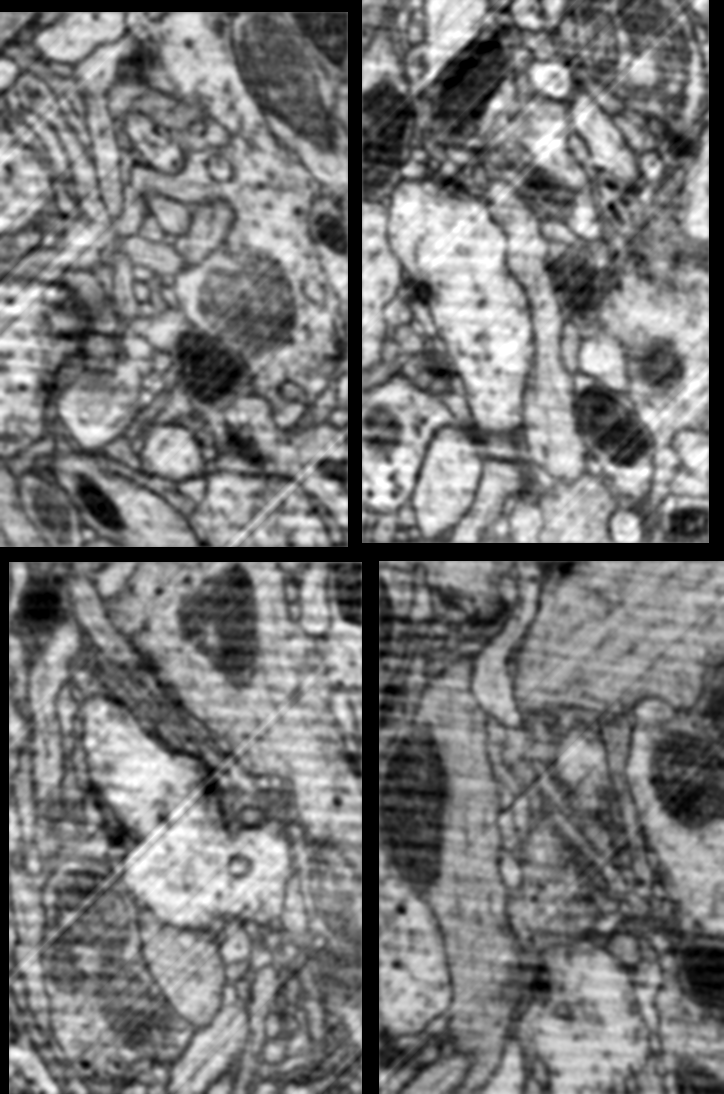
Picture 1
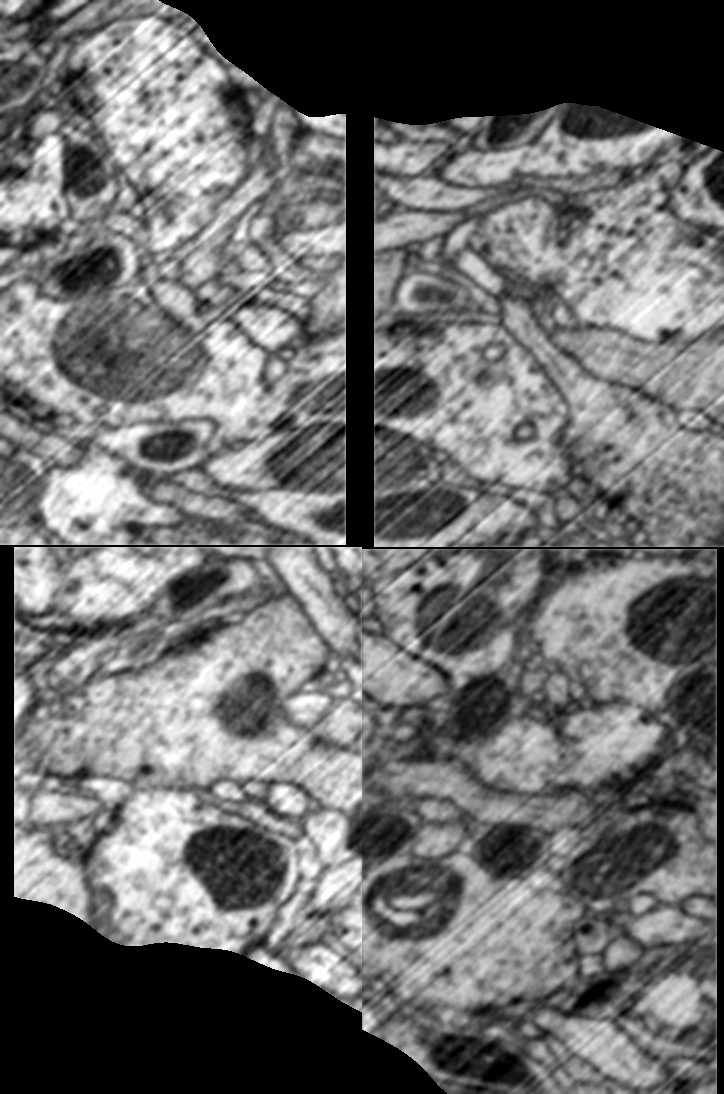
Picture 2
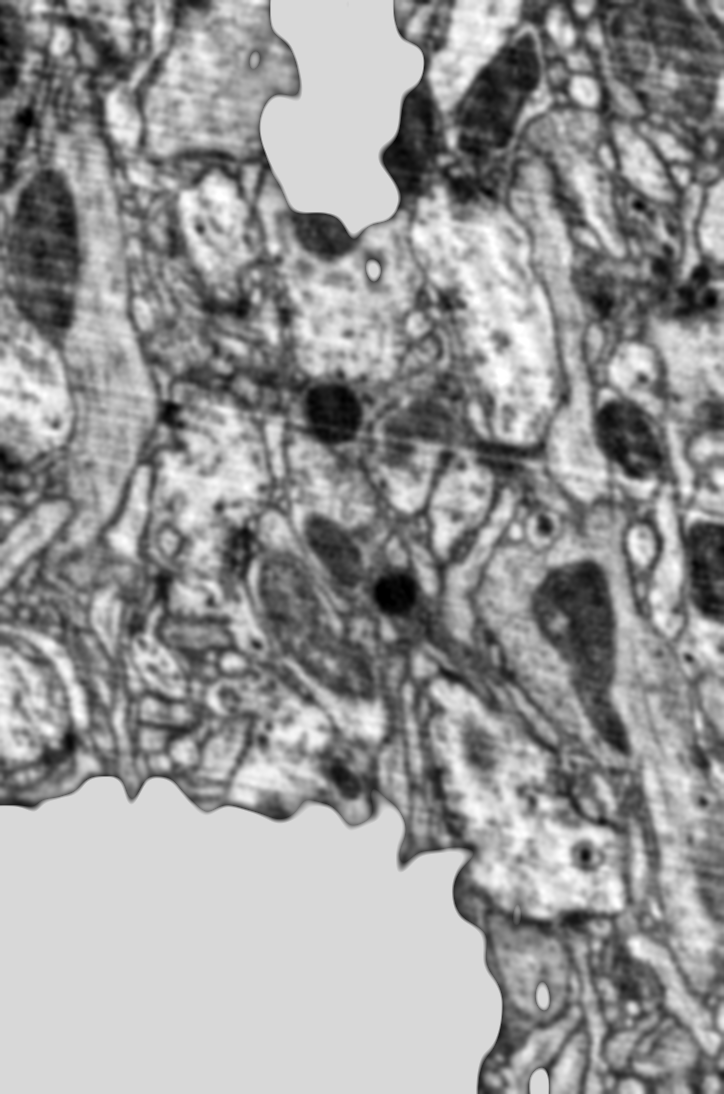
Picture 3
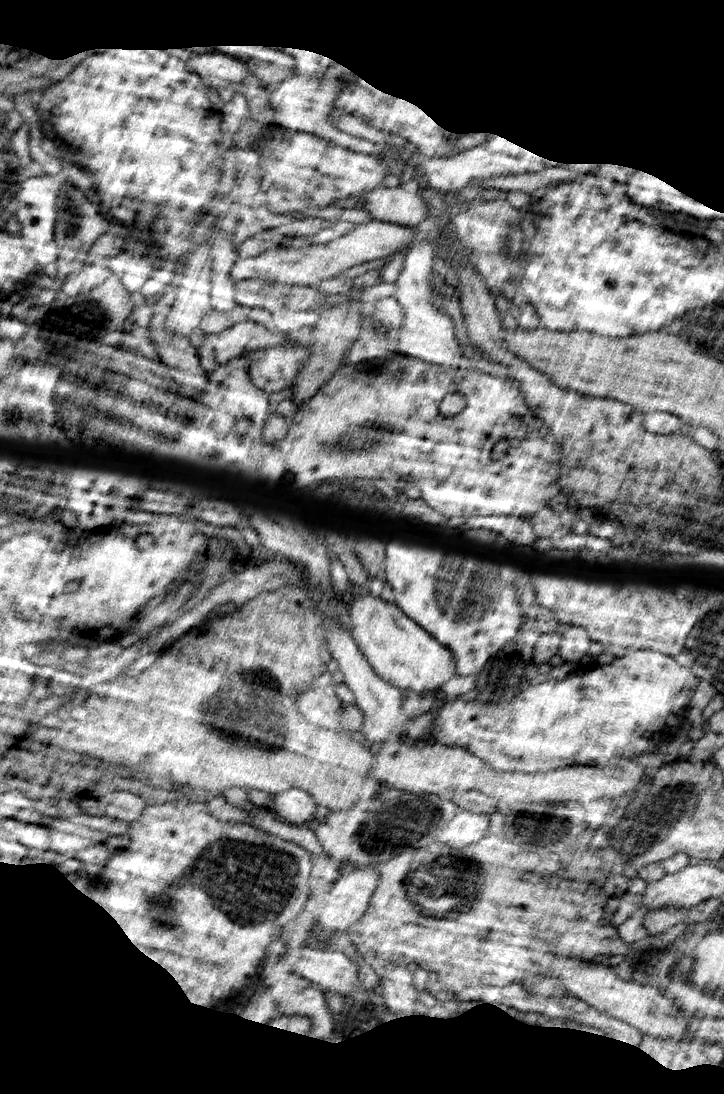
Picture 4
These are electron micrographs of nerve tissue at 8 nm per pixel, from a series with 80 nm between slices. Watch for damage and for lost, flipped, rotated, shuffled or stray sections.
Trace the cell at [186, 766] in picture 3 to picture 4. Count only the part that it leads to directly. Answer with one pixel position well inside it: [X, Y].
[213, 352]

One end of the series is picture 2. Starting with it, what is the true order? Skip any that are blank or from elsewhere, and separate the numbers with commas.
2, 4, 1, 3

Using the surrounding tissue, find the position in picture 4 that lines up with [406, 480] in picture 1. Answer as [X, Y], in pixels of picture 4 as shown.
[408, 598]

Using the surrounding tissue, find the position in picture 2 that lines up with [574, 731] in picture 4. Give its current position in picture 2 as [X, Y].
[548, 765]

